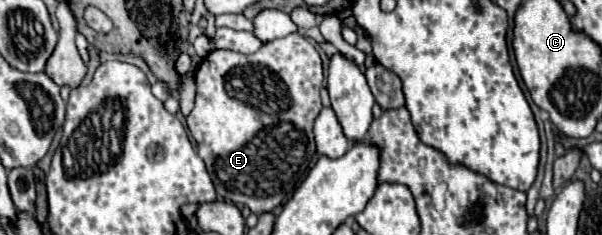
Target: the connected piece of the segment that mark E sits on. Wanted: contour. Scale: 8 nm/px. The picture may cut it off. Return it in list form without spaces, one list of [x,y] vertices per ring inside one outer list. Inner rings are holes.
[[[299,33],[269,41],[253,55],[215,49],[195,69],[195,83],[197,97],[193,111],[187,115],[187,127],[197,141],[197,155],[203,159],[217,195],[247,205],[255,215],[283,205],[305,179],[315,153],[313,121],[323,107],[319,99],[323,65],[317,49]]]

